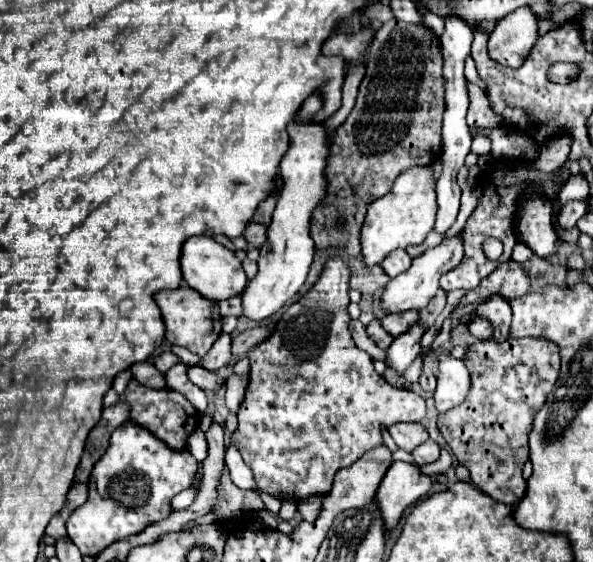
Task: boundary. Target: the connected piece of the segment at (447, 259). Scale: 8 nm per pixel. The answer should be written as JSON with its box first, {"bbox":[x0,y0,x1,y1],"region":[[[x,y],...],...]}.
{"bbox":[381,234,463,312],"region":[[[455,234],[453,238],[443,238],[439,246],[425,250],[421,256],[417,256],[411,262],[411,268],[403,274],[399,274],[397,278],[389,280],[383,298],[381,298],[381,306],[387,308],[389,312],[405,312],[405,310],[423,310],[437,294],[439,290],[439,278],[445,272],[451,272],[459,262],[463,260],[463,238],[461,234]]]}

